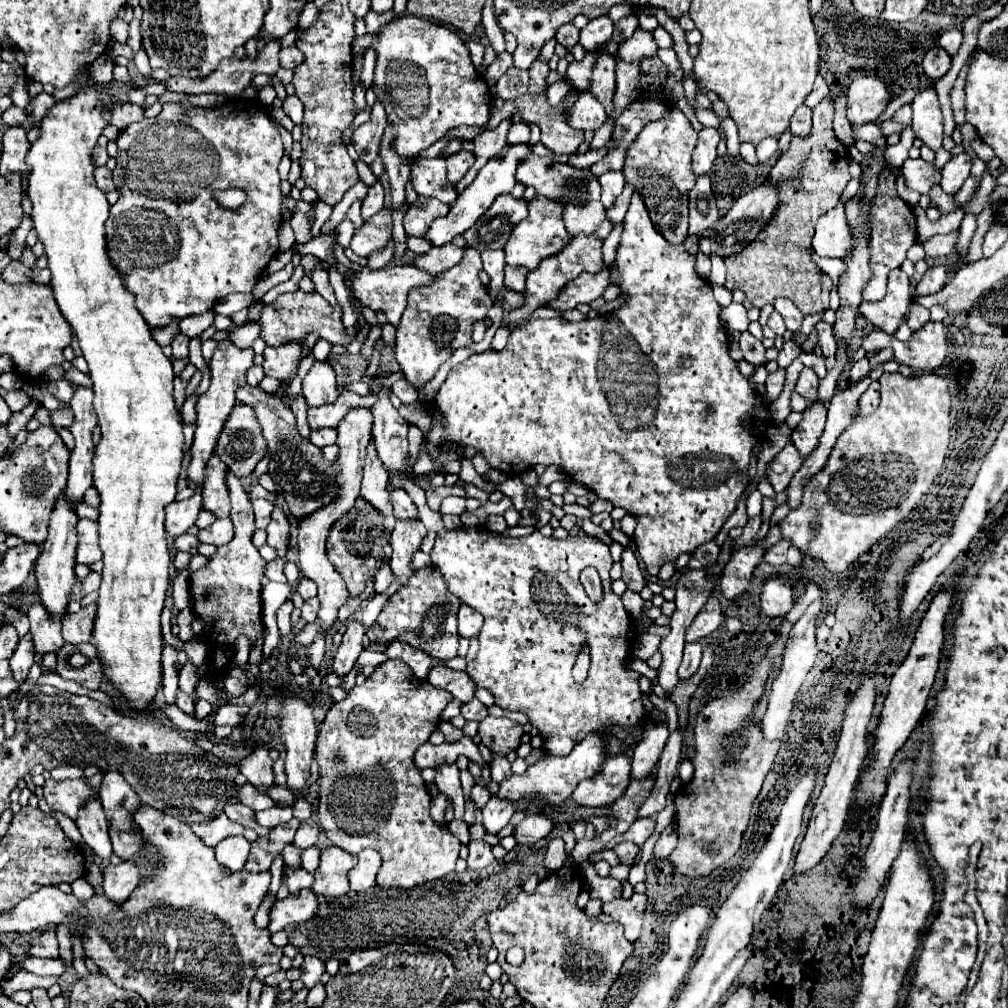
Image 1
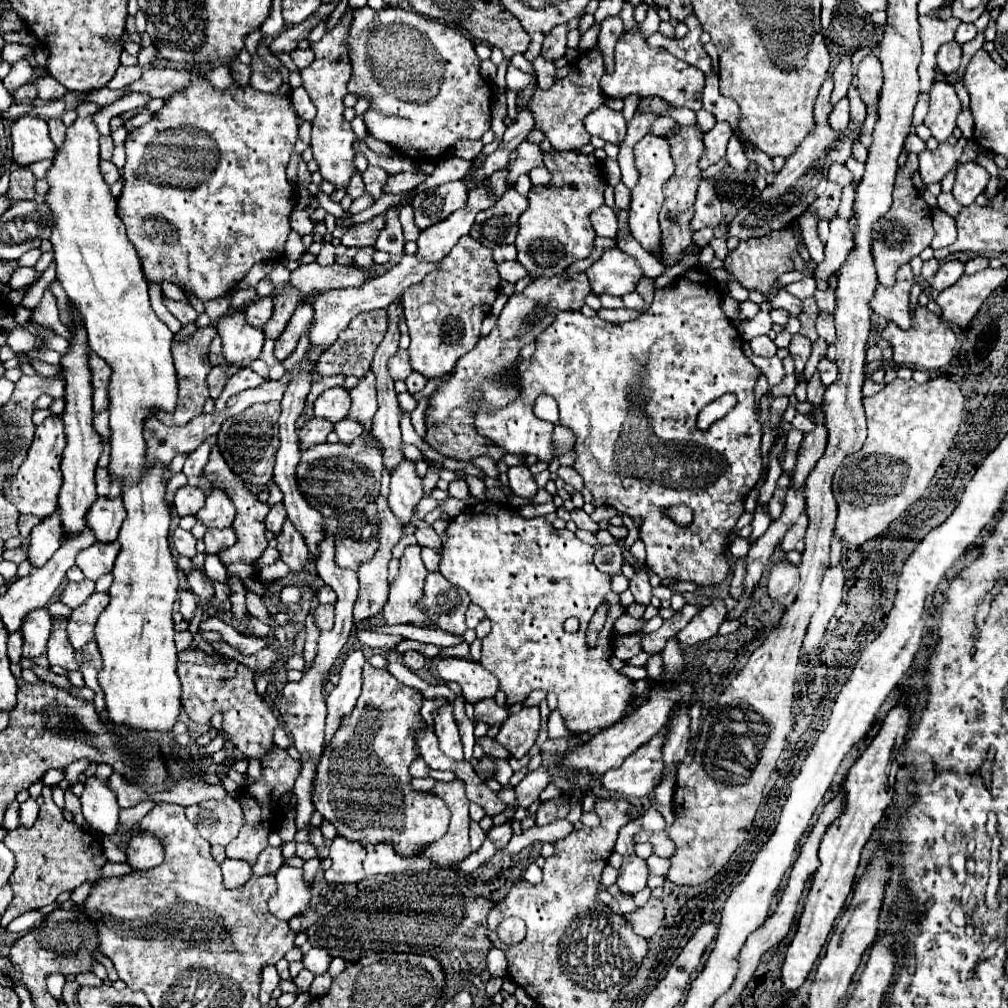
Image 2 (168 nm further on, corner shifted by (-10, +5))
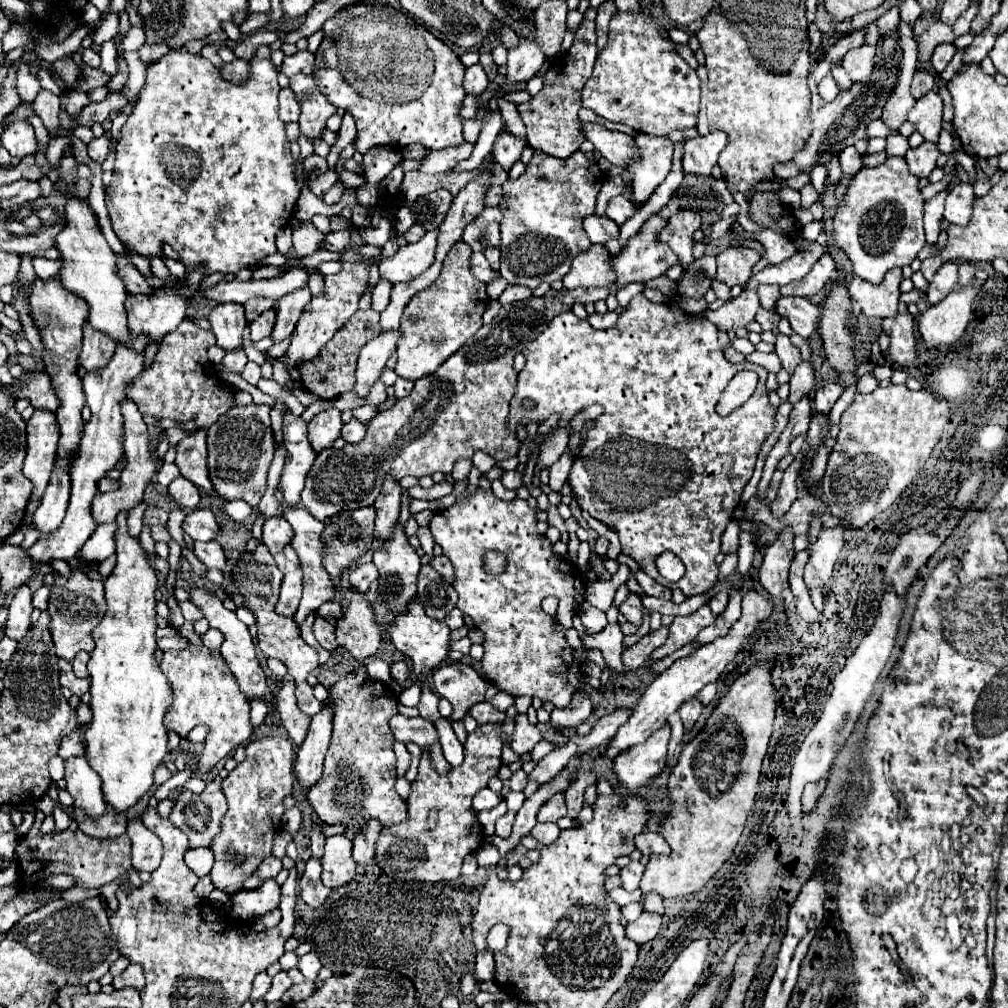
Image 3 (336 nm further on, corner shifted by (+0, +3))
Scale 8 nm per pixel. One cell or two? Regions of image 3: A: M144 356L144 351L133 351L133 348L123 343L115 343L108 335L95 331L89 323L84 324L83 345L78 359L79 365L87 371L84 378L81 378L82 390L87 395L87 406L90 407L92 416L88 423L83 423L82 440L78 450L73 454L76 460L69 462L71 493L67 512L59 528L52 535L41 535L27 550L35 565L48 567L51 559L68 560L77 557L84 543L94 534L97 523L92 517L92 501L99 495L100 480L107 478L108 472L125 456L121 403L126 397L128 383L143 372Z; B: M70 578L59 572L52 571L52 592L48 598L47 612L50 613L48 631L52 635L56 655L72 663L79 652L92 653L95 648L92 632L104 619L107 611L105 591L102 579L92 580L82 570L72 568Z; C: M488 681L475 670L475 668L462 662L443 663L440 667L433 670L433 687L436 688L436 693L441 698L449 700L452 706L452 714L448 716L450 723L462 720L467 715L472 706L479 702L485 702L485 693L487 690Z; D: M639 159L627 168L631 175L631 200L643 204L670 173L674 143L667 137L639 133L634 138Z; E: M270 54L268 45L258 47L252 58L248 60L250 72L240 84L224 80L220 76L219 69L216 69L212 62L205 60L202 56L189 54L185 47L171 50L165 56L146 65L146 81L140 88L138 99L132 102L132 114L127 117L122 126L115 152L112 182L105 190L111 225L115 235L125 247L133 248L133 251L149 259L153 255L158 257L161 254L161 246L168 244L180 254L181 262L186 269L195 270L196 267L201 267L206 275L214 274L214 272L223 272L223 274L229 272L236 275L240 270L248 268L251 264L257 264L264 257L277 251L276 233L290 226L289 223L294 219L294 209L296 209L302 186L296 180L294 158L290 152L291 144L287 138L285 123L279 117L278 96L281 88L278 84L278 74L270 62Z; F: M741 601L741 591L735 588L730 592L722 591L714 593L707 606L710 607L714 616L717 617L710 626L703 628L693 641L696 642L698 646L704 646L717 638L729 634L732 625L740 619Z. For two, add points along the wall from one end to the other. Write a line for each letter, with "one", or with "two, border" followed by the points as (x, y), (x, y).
A: two, border (117, 343), (113, 354), (103, 366), (87, 371)
B: one
C: one
D: one
E: one
F: two, border (729, 592), (727, 604), (719, 616)

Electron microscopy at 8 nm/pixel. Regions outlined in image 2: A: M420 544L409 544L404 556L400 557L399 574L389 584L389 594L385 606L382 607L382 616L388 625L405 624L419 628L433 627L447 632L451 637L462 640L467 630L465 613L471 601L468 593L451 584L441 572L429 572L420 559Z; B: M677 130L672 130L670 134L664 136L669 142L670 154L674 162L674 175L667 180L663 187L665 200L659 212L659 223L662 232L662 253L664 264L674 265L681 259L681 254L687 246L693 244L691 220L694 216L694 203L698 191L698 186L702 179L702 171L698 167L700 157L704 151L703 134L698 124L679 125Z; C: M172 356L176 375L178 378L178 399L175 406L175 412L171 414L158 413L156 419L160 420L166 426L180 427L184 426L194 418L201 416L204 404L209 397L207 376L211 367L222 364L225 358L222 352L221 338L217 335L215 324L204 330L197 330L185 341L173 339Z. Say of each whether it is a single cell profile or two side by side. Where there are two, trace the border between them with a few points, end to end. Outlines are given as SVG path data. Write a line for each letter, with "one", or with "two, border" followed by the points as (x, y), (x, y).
A: two, border (429, 572), (422, 586), (422, 596), (416, 604), (424, 612), (432, 625)
B: one
C: two, border (216, 334), (208, 347), (208, 360), (211, 366)

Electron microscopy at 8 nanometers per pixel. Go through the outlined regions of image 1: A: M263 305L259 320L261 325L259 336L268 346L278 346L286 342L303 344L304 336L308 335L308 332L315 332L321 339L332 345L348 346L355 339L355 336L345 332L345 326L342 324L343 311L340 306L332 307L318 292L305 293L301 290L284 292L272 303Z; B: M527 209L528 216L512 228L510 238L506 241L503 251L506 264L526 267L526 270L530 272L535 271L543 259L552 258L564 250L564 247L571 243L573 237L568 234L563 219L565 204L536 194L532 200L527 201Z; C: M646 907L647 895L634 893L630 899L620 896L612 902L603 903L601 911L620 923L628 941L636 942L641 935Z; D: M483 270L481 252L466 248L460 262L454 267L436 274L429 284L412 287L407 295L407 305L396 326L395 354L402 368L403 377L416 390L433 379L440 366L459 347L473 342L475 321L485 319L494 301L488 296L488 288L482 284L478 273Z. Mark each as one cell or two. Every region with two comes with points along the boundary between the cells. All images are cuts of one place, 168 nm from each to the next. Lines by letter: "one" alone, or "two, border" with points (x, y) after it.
A: one
B: one
C: one
D: one

